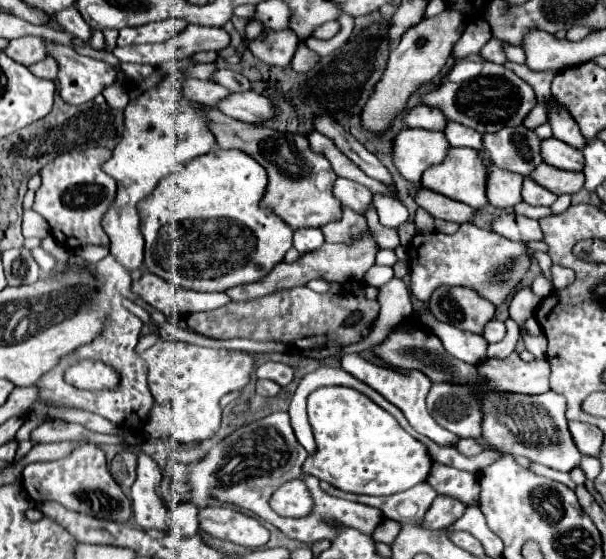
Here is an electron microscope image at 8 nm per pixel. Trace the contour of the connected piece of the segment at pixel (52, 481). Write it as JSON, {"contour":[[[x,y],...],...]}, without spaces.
{"contour":[[[83,444],[59,462],[29,464],[23,470],[23,488],[35,502],[53,500],[69,510],[85,512],[115,522],[127,522],[131,518],[131,500],[123,494],[121,486],[109,474],[105,454],[95,444]]]}

